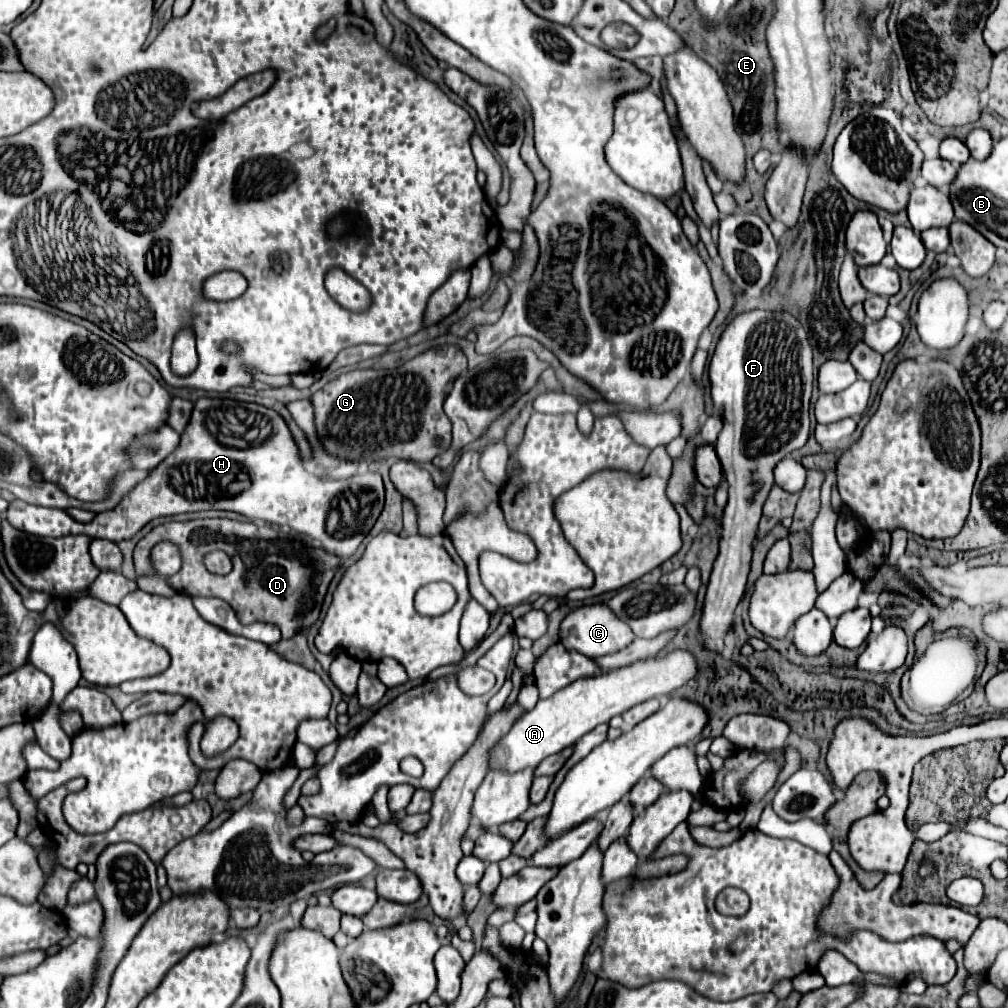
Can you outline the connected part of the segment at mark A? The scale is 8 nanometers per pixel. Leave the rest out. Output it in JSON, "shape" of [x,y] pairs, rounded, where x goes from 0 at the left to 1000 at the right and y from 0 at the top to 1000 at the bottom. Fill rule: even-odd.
{"shape":[[[668,646],[662,652],[648,652],[642,656],[632,656],[628,660],[616,662],[606,668],[592,670],[590,674],[574,674],[545,693],[533,695],[533,699],[519,707],[505,727],[501,727],[485,743],[485,765],[503,765],[513,767],[519,763],[531,763],[541,751],[568,741],[578,729],[588,725],[596,717],[604,717],[606,711],[616,709],[632,697],[638,697],[646,691],[658,691],[670,682],[676,682],[689,670],[689,652],[682,646]]]}

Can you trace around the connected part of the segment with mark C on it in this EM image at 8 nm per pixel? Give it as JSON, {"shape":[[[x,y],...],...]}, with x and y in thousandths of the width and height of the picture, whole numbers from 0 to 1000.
{"shape":[[[580,600],[574,602],[570,606],[566,606],[559,618],[557,618],[557,626],[555,626],[555,636],[561,642],[572,644],[574,648],[582,650],[582,652],[598,652],[604,648],[612,648],[620,642],[624,642],[630,634],[628,626],[622,622],[622,618],[610,614],[610,610],[606,610],[606,604],[602,600]]]}

